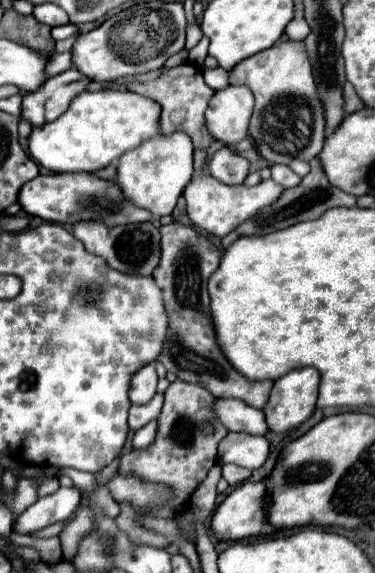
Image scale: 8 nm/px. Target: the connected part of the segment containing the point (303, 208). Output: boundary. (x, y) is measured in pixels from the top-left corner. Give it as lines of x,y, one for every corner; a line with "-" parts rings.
312,159
310,161
310,173
306,177
302,177
300,185
292,187
292,189
284,189
282,195
268,207
260,209
252,219
244,221
242,225
238,225
228,237
222,239
222,245
228,247
230,243
234,243
236,239
240,237
246,237
246,235
266,235
266,233
272,233
272,231
278,231
278,229
284,229
284,227
290,227
290,225
296,225
300,221
310,221
310,219
318,219
324,211
332,209
332,207
356,207
356,197
354,195
348,195
336,187
332,187
326,179
326,173
322,169
322,163
320,159

